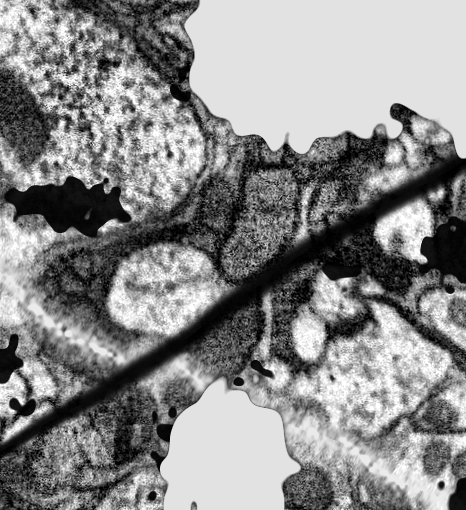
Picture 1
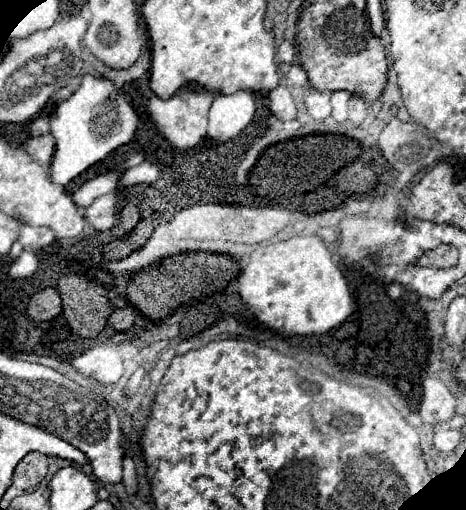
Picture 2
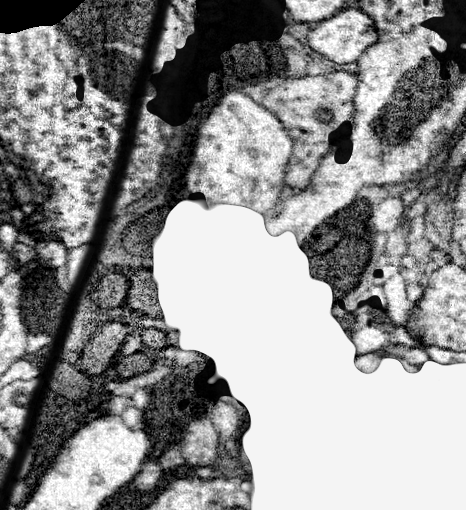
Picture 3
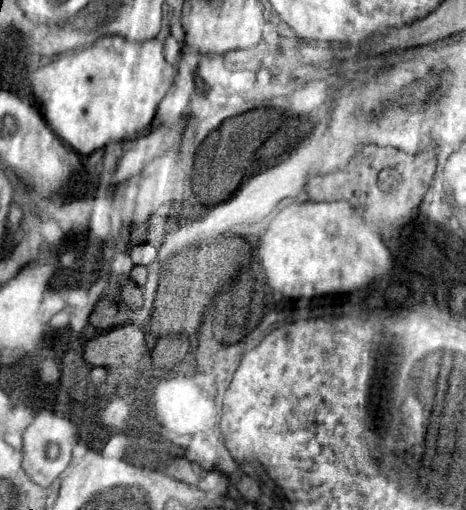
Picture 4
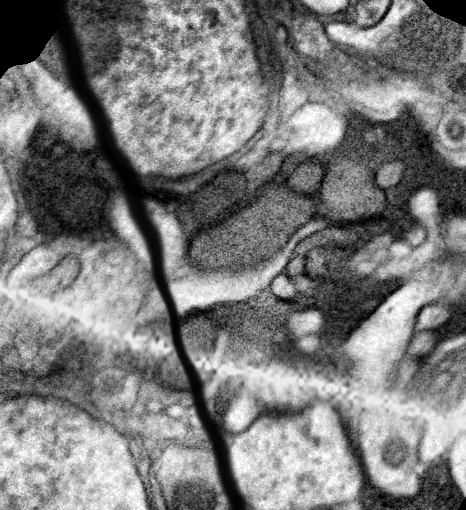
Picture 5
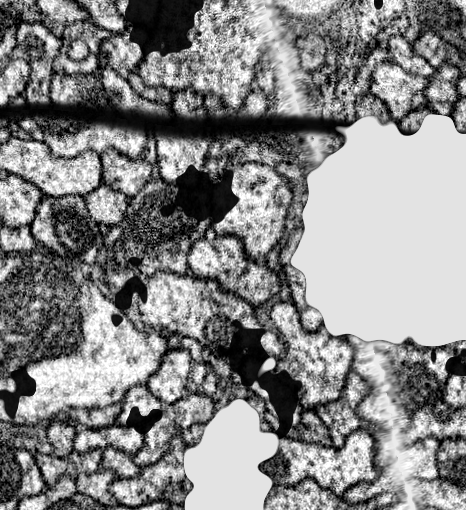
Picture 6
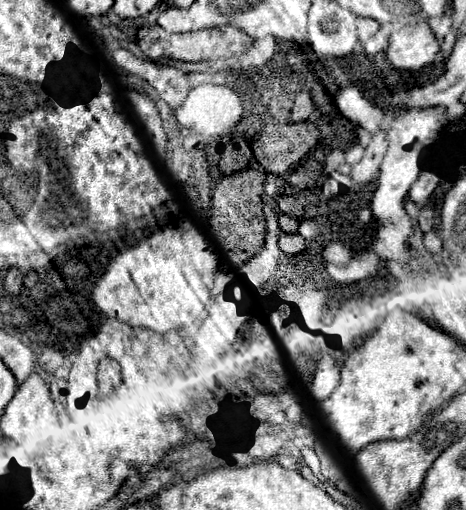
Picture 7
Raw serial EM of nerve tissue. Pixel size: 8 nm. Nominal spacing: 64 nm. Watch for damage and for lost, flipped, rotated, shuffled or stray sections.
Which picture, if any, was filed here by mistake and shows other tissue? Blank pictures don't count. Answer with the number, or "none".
6

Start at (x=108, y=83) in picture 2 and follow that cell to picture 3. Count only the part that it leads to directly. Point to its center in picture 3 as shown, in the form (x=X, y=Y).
(x=102, y=457)

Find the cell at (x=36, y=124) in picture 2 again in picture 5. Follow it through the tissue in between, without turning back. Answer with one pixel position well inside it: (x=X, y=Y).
(x=422, y=343)

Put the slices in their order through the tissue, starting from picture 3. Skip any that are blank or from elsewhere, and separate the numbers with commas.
3, 4, 7, 5, 1, 2

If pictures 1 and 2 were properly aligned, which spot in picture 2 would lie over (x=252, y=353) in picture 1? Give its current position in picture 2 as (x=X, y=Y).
(x=288, y=134)

